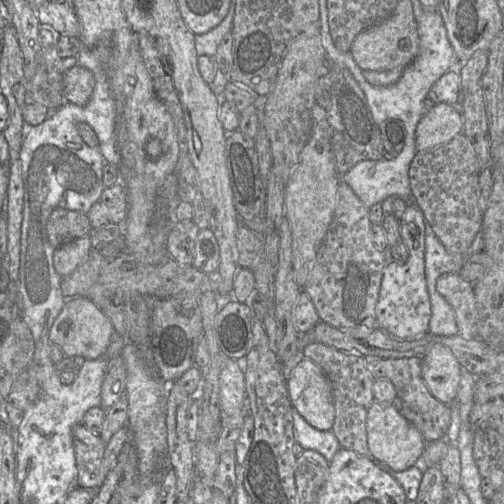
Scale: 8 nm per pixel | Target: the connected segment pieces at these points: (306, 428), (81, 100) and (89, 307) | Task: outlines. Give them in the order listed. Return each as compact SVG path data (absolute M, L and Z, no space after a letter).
M294 408L292 416L295 442L304 450L317 451L330 462L337 451L342 448L333 432L315 429Z
M76 64L63 77L63 95L67 102L85 106L94 91L95 77L92 71Z
M75 296L66 302L54 320L49 341L58 346L66 357L80 356L85 360L95 360L104 357L114 334L114 328L108 317L87 297Z

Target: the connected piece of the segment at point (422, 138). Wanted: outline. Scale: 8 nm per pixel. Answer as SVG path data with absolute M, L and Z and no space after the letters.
M436 103L419 121L415 142L417 152L435 148L463 132L464 120L459 105Z

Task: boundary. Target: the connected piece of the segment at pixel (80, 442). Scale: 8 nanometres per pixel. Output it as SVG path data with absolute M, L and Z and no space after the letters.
M83 423L73 427L72 441L78 474L76 485L84 489L100 488L108 474L104 470L107 444Z

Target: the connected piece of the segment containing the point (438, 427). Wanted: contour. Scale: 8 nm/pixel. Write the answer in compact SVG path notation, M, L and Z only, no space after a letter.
M373 355L364 356L365 366L374 381L388 379L394 385L402 402L401 411L419 430L427 444L446 436L451 420L451 409L429 392L422 379L422 360L420 357L389 359Z

